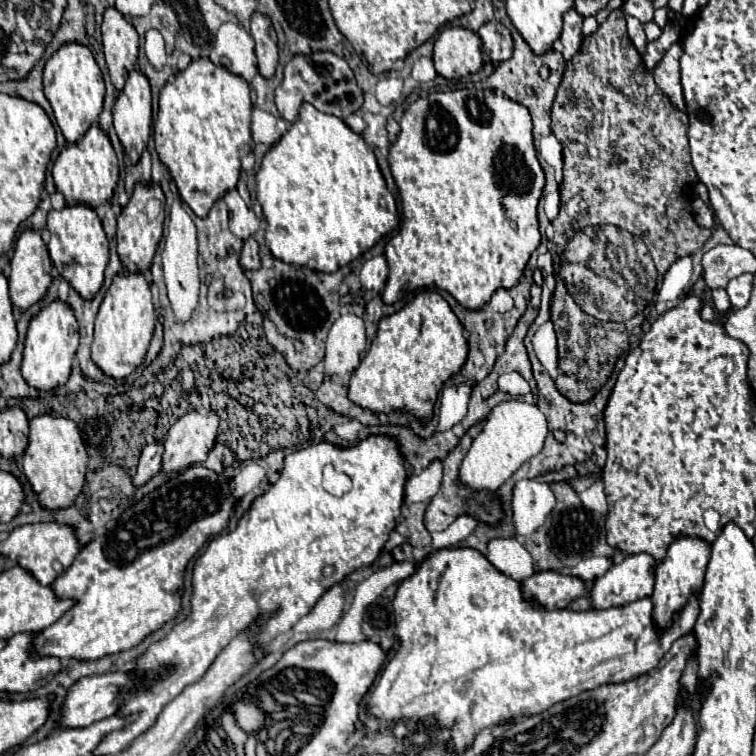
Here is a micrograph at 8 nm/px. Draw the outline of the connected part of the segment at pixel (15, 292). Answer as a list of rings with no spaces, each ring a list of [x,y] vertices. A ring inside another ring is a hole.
[[[26,229],[20,233],[10,265],[8,285],[12,305],[28,309],[46,295],[52,281],[52,261],[38,231]]]

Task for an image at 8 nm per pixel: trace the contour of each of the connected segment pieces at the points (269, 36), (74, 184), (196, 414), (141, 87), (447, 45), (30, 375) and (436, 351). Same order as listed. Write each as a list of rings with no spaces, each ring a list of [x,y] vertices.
[[[254,13],[252,17],[252,39],[256,41],[256,57],[258,57],[258,73],[266,79],[272,79],[274,69],[278,65],[278,47],[276,33],[266,15]]]
[[[92,125],[78,143],[66,145],[54,161],[52,177],[56,187],[64,193],[66,203],[84,203],[90,207],[98,207],[98,203],[108,201],[114,193],[118,183],[118,157],[108,135],[98,127]]]
[[[188,411],[184,413],[168,431],[166,441],[164,441],[164,455],[162,455],[162,471],[170,473],[170,471],[178,471],[184,467],[190,467],[194,463],[202,463],[208,457],[208,451],[214,447],[216,443],[216,435],[218,435],[218,423],[220,417],[216,415],[216,411]]]
[[[134,69],[114,103],[114,129],[128,153],[130,163],[138,163],[152,127],[152,91],[148,77]]]
[[[446,27],[434,41],[434,67],[446,79],[476,73],[484,63],[484,45],[478,33],[464,27]]]
[[[60,299],[44,305],[28,325],[24,359],[22,359],[22,375],[26,383],[30,387],[44,391],[64,385],[70,377],[76,349],[78,349],[78,321],[74,317],[72,307]]]
[[[428,289],[418,293],[400,311],[380,319],[376,341],[378,343],[370,345],[360,367],[352,373],[350,399],[376,413],[406,409],[422,421],[430,419],[442,385],[458,373],[468,353],[462,323],[446,299]]]

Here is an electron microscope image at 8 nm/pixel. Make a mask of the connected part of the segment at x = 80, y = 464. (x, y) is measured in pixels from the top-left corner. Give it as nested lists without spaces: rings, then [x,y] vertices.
[[[48,413],[36,415],[30,419],[28,445],[22,453],[22,469],[34,493],[38,495],[40,505],[50,507],[50,509],[72,505],[74,497],[82,491],[86,463],[88,463],[88,453],[80,437],[78,425],[72,419],[52,417]]]

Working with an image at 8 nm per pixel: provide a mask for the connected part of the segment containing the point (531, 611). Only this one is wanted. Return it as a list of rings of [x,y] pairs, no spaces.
[[[446,547],[446,549],[438,549],[434,553],[430,553],[416,569],[414,575],[410,575],[408,579],[404,579],[398,585],[396,597],[394,597],[394,613],[396,613],[396,637],[400,639],[400,649],[396,653],[396,657],[392,661],[388,661],[388,665],[382,671],[382,677],[376,685],[376,689],[372,691],[370,697],[370,711],[376,717],[384,717],[384,719],[424,719],[434,715],[440,723],[442,731],[450,731],[450,741],[454,743],[456,751],[464,751],[474,737],[488,725],[492,723],[500,723],[500,721],[514,721],[516,717],[522,715],[536,715],[546,711],[550,705],[570,699],[582,691],[588,689],[596,689],[602,683],[620,683],[620,681],[628,681],[634,677],[640,677],[644,673],[648,673],[650,669],[654,669],[654,665],[658,665],[658,661],[662,659],[662,655],[672,647],[672,643],[678,637],[684,637],[686,633],[692,631],[698,615],[700,615],[700,605],[698,605],[698,597],[690,595],[688,603],[680,609],[676,621],[668,627],[668,629],[660,629],[658,623],[652,617],[652,597],[644,597],[638,599],[634,603],[622,605],[622,607],[610,607],[610,609],[588,609],[588,611],[572,611],[572,609],[556,609],[556,611],[548,611],[540,605],[536,605],[532,599],[524,597],[522,591],[522,583],[504,575],[502,571],[498,571],[480,551],[472,549],[472,547]]]

